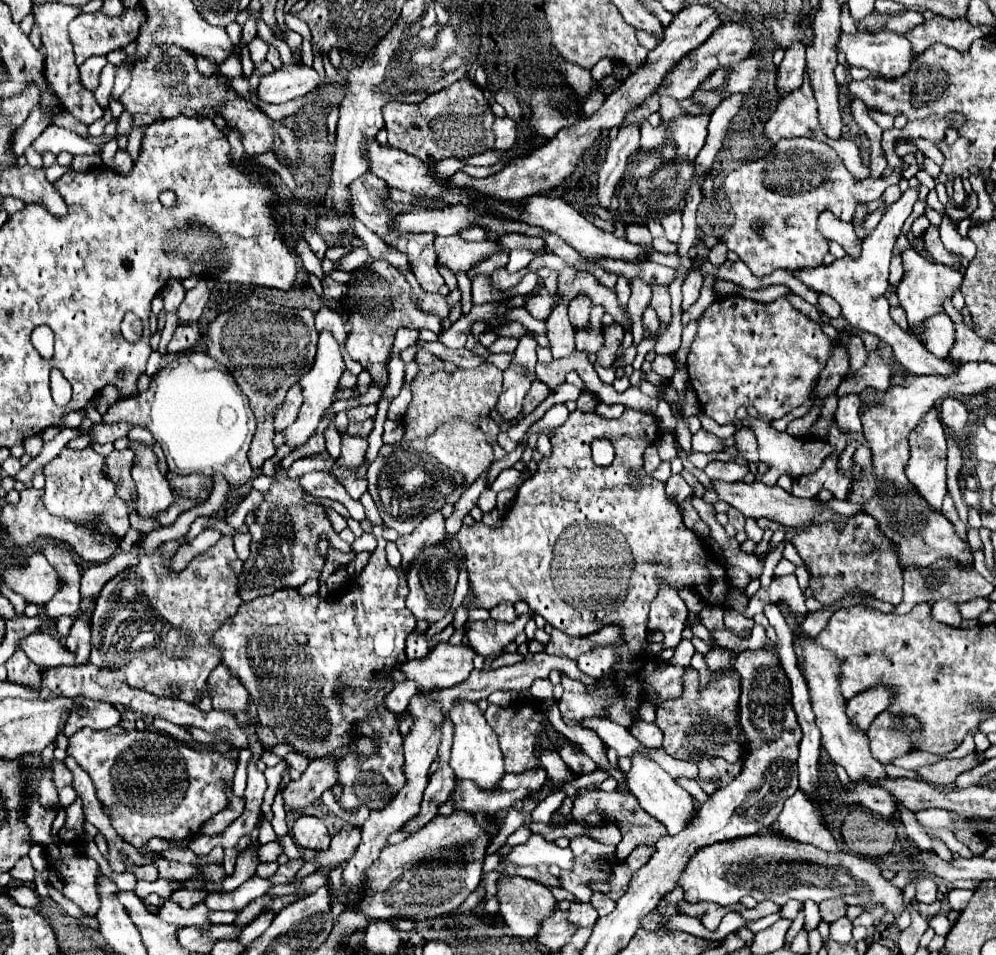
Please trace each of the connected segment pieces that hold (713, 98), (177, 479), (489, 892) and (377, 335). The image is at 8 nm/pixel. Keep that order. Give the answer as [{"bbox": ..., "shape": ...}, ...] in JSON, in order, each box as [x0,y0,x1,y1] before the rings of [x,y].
[{"bbox":[695,89,721,107],"shape":[[[697,89],[697,91],[695,91],[695,97],[697,97],[701,103],[709,105],[709,107],[717,107],[717,105],[721,103],[721,93],[707,93],[707,91]]]},{"bbox":[167,473,215,503],"shape":[[[167,473],[167,481],[169,481],[169,487],[173,489],[175,495],[181,495],[181,497],[197,501],[197,503],[205,503],[211,495],[213,485],[215,485],[213,477],[207,477],[207,475],[181,477],[181,475]]]},{"bbox":[481,870,500,903],"shape":[[[496,870],[485,873],[481,878],[481,883],[485,886],[485,893],[481,897],[481,903],[491,899],[496,895],[497,892],[497,879],[499,878],[500,873]]]},{"bbox":[347,263,441,387],"shape":[[[377,263],[379,267],[369,269],[369,267],[361,267],[359,271],[355,271],[353,275],[377,275],[377,283],[371,283],[371,291],[365,291],[365,311],[363,311],[363,321],[361,321],[361,333],[351,333],[347,337],[347,353],[359,361],[365,371],[371,373],[373,383],[379,387],[385,387],[389,381],[389,371],[387,371],[387,361],[391,357],[391,349],[393,349],[393,339],[395,333],[401,327],[407,329],[433,329],[433,333],[441,333],[441,319],[437,315],[425,315],[421,313],[409,297],[409,283],[405,281],[405,277],[389,263]]]}]

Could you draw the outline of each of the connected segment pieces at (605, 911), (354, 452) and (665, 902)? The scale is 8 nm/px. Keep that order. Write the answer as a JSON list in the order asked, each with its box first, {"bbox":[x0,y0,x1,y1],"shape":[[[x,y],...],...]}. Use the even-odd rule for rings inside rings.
[{"bbox":[590,893,616,917],"shape":[[[594,893],[590,899],[590,903],[596,909],[599,917],[610,914],[616,907],[616,902],[602,893]]]},{"bbox":[337,435,367,467],"shape":[[[343,435],[341,437],[341,457],[337,463],[343,463],[345,467],[355,467],[365,459],[365,451],[367,451],[365,437]]]},{"bbox":[659,887,683,913],"shape":[[[677,887],[677,889],[673,889],[671,893],[667,893],[663,899],[661,899],[661,903],[659,903],[659,911],[663,911],[663,913],[675,913],[677,909],[675,909],[675,903],[679,901],[679,899],[683,899],[683,893],[681,893],[681,889]]]}]

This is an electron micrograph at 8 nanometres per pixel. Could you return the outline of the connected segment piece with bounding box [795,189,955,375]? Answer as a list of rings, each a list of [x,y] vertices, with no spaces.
[[[907,189],[897,203],[893,203],[885,209],[879,227],[873,233],[869,233],[867,239],[863,241],[863,253],[861,253],[859,259],[851,259],[847,255],[843,259],[837,259],[833,265],[827,265],[827,267],[821,265],[821,267],[815,267],[815,269],[801,269],[801,271],[795,271],[795,275],[807,287],[811,287],[813,291],[831,295],[841,305],[843,317],[849,321],[849,325],[853,329],[873,333],[879,339],[883,339],[885,343],[889,343],[893,347],[893,353],[895,353],[897,361],[903,367],[907,367],[909,371],[913,371],[915,375],[953,375],[955,369],[951,367],[949,361],[937,359],[935,355],[931,355],[921,343],[917,343],[915,337],[905,333],[891,319],[889,303],[887,303],[887,297],[885,297],[887,287],[889,287],[889,263],[891,263],[893,247],[895,247],[895,241],[901,233],[901,227],[903,227],[905,219],[913,211],[917,195],[919,195],[917,189]]]

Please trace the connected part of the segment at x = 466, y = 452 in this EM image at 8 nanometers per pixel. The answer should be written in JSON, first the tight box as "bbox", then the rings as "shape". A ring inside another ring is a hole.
{"bbox":[367,419,493,535],"shape":[[[451,419],[437,427],[429,439],[399,441],[383,445],[377,459],[367,469],[369,493],[383,517],[383,523],[399,535],[411,533],[425,515],[457,499],[493,463],[493,447],[485,433],[463,419]],[[381,459],[383,463],[377,463]]]}

